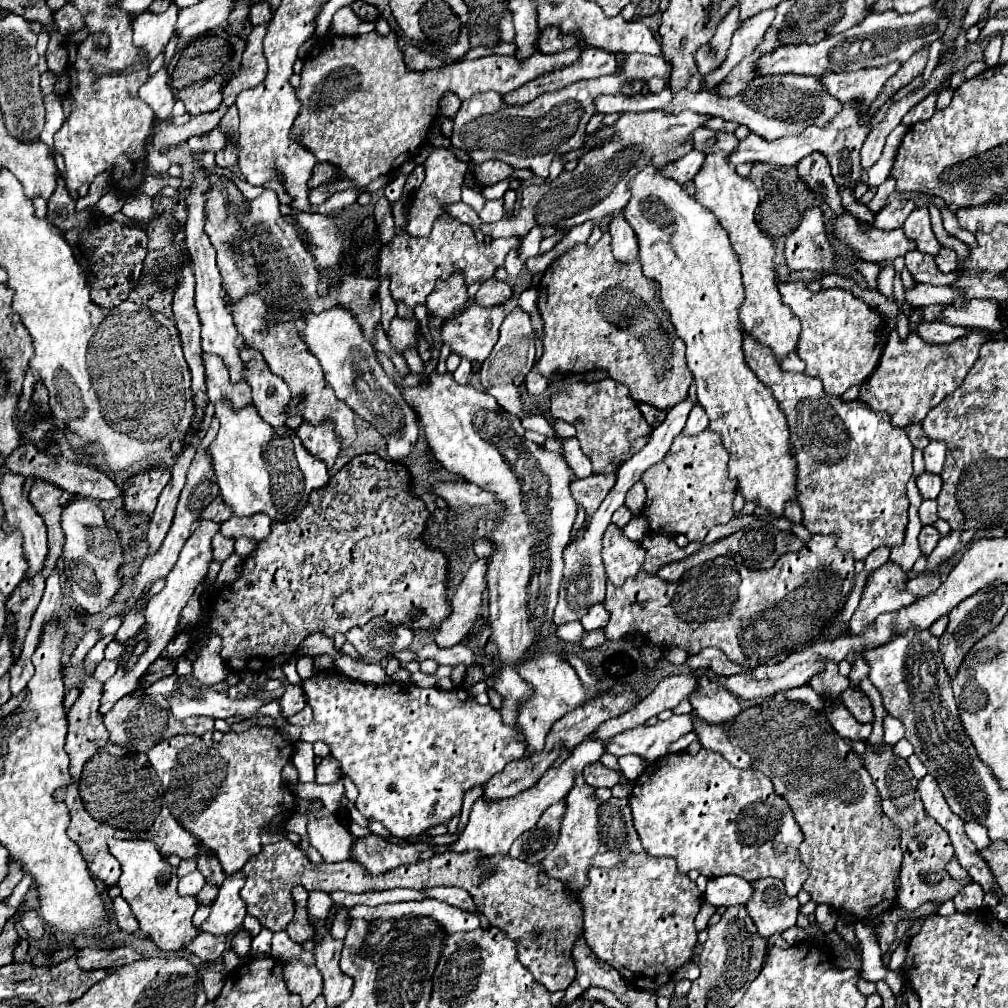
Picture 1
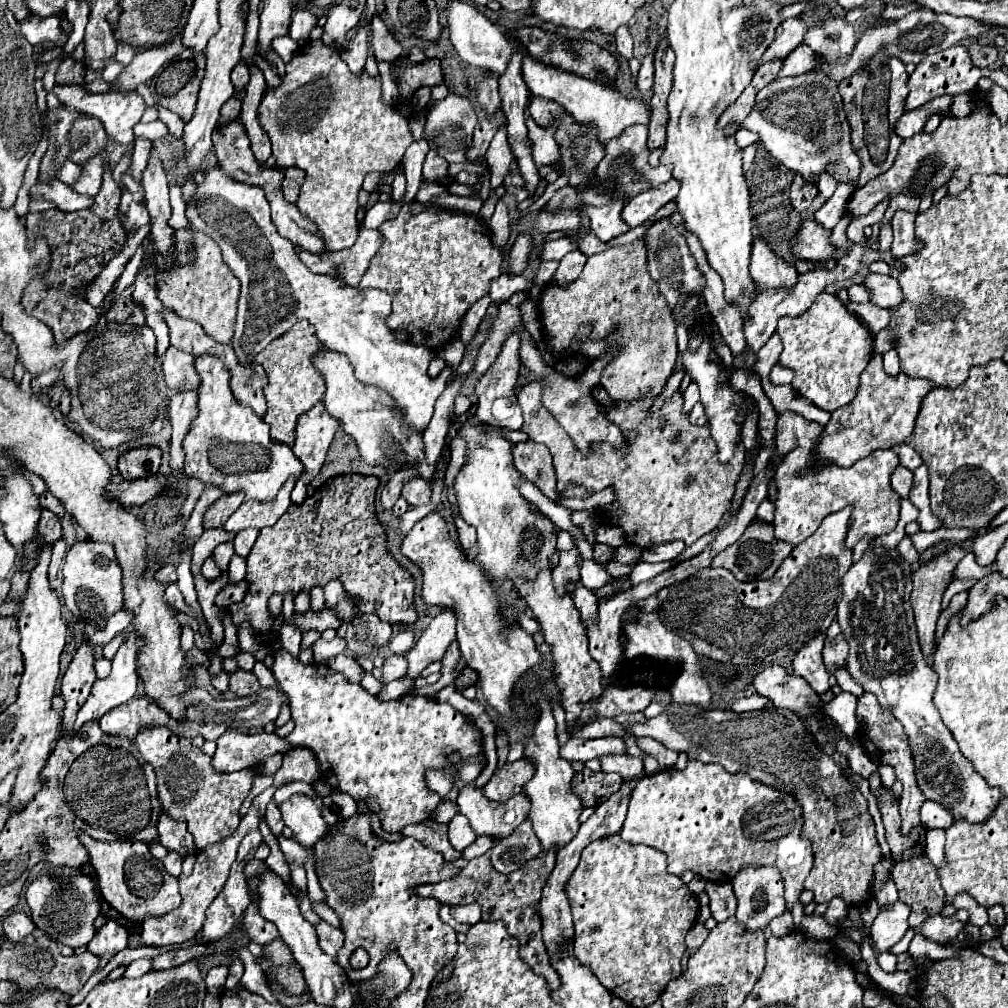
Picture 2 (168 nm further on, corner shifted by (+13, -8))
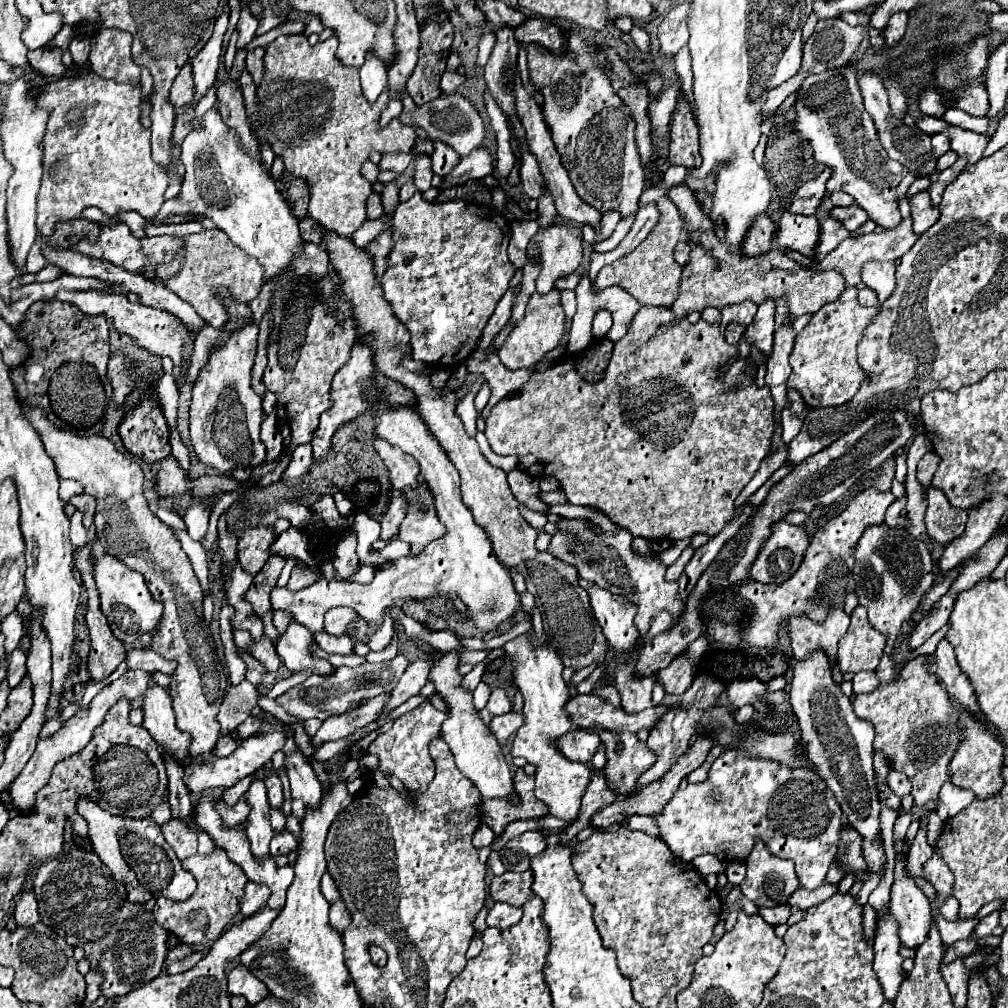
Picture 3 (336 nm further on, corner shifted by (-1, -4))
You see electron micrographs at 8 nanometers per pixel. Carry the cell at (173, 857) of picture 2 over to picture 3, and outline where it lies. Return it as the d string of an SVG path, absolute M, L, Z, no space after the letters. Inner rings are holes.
M170 817L164 825L162 825L162 833L166 837L166 841L170 843L170 847L176 851L178 859L184 861L186 857L196 853L198 847L198 831L192 829L186 821L178 819L178 817Z

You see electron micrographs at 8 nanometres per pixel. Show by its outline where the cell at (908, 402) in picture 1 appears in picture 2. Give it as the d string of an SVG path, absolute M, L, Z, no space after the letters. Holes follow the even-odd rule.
M874 353L868 367L860 375L856 397L842 409L836 409L824 427L818 457L822 457L822 461L850 465L876 449L888 449L908 441L914 431L920 405L930 389L934 389L930 381L922 381L906 373L890 377L882 367L882 355Z

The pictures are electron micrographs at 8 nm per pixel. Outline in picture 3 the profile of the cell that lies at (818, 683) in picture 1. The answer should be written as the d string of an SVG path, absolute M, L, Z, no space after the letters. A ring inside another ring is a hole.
M832 609L822 623L816 623L806 615L792 617L792 621L788 621L788 639L794 657L804 659L804 655L822 647L830 661L834 661L838 641L848 631L848 625L850 617L844 613L844 609Z

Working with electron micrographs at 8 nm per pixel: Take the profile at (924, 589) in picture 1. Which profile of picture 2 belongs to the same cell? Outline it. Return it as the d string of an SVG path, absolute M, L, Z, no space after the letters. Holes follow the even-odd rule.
M952 547L950 551L934 557L932 561L924 563L918 571L912 573L912 595L910 595L910 605L914 611L915 625L918 631L918 639L922 645L922 651L926 655L930 655L934 651L934 629L936 629L936 619L940 615L942 609L942 595L946 591L946 587L950 585L950 569L954 569L954 565L966 555L964 549L960 547Z

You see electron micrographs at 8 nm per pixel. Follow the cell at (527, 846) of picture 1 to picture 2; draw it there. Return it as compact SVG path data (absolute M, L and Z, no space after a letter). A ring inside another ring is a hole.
M526 819L516 829L516 833L512 833L506 841L500 841L496 847L492 847L490 861L496 871L512 873L516 869L522 869L540 851L542 851L542 845L532 831L530 819Z

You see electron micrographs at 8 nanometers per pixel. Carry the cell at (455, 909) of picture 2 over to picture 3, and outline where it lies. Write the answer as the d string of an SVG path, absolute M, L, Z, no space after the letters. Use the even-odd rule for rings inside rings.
M494 903L488 911L488 925L490 927L512 927L522 919L522 909L508 905L508 903Z

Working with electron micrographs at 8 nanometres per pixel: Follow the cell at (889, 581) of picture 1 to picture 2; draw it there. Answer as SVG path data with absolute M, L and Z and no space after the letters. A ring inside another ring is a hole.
M882 547L874 551L866 551L864 557L856 565L852 565L848 573L842 577L844 595L838 603L836 617L844 633L844 639L848 641L848 647L850 647L848 659L846 659L846 671L852 675L852 679L858 685L862 685L866 693L872 693L878 697L878 703L882 709L892 711L892 715L902 723L904 733L908 735L908 745L916 765L916 781L924 797L928 801L934 801L946 807L954 819L960 817L972 825L984 823L994 815L996 807L1002 801L1002 793L998 793L998 789L982 781L982 775L976 773L974 765L960 751L950 729L938 717L938 709L934 709L932 695L936 691L936 673L934 673L934 665L928 663L928 659L924 657L918 641L918 631L914 629L914 613L908 603L910 591L912 591L910 577L912 577L912 565L900 557L898 549L882 549Z

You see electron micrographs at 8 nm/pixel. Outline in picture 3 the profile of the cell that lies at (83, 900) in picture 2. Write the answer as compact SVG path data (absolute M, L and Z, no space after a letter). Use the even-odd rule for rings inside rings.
M68 845L62 855L40 863L34 875L34 893L40 921L64 937L68 945L82 947L90 969L102 973L106 999L122 997L162 973L168 955L168 931L156 923L152 911L144 909L142 917L142 905L128 901L126 887L108 873L94 851Z

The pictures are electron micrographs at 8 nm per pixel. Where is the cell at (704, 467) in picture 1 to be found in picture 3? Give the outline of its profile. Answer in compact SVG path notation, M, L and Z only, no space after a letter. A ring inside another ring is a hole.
M642 307L630 327L628 333L614 343L612 359L606 367L606 373L600 381L590 383L584 381L582 375L576 371L576 363L572 359L558 363L552 369L546 369L542 373L532 373L528 383L522 385L520 391L516 391L510 397L500 399L488 413L486 417L486 437L494 453L498 455L516 455L520 461L520 469L532 477L554 477L560 487L566 493L566 499L572 505L590 505L606 513L612 523L628 529L634 537L642 539L668 539L668 541L678 541L686 539L696 533L706 533L714 537L734 515L734 501L740 495L740 491L748 485L748 481L756 475L762 459L770 453L772 447L772 435L776 431L776 421L774 421L774 401L770 395L768 385L766 387L756 387L754 377L750 373L748 361L738 359L734 361L728 371L722 375L718 369L722 369L730 359L734 359L738 353L736 345L728 345L720 323L706 323L704 319L698 319L698 323L682 321L678 319L670 307ZM660 325L668 325L664 331L658 333Z

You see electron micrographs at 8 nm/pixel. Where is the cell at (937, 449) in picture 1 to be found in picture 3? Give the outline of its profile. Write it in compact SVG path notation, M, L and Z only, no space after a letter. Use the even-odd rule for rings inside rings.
M928 487L928 511L926 511L926 533L932 541L948 545L956 537L964 533L968 511L956 509L948 503L948 499L938 491Z

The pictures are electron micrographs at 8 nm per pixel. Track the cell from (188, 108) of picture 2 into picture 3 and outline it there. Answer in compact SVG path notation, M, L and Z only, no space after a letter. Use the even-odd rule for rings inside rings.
M182 69L170 89L170 103L174 107L180 107L180 105L186 105L188 101L192 101L192 97L194 97L194 81L192 81L190 73Z

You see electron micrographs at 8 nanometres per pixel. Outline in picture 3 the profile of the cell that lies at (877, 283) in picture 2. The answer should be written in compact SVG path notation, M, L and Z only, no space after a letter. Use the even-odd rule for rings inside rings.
M868 261L860 271L864 285L878 295L880 303L888 299L892 295L892 289L896 287L894 271L896 271L894 263L882 263L882 261Z

